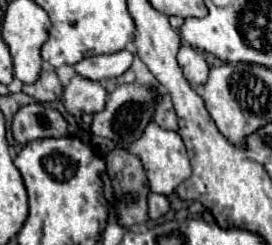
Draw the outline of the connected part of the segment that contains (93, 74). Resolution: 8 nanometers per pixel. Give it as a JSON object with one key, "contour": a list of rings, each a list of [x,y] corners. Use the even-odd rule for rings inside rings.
{"contour":[[[122,49],[122,51],[110,53],[110,55],[86,57],[78,65],[74,65],[74,69],[76,69],[78,75],[82,75],[86,79],[104,81],[104,79],[120,77],[124,71],[128,71],[132,59],[134,59],[134,55],[126,49]]]}

